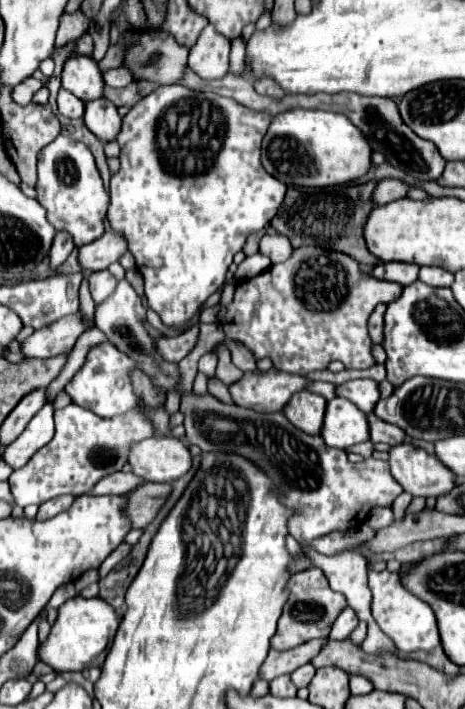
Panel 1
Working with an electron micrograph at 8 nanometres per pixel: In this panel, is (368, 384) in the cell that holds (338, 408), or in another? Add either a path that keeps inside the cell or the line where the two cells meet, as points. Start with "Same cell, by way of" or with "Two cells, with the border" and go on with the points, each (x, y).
Two cells, with the border (337, 397), (348, 399), (349, 401), (351, 401), (351, 403), (355, 404), (355, 407), (358, 407), (361, 411), (363, 411), (363, 413), (367, 414)

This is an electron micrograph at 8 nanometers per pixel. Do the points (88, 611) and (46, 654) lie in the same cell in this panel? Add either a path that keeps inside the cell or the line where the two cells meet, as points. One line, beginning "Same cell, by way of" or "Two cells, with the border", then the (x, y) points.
Same cell, by way of (86, 606)

